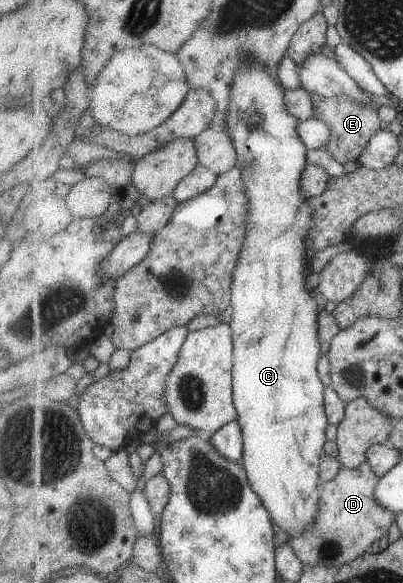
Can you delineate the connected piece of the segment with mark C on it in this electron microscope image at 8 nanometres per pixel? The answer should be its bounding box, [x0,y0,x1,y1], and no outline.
[228,60,329,537]

